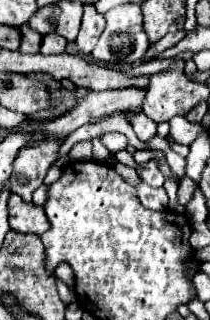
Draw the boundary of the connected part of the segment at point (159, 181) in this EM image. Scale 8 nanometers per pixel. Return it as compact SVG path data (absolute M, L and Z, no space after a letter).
M149 159L147 163L143 163L143 165L139 165L141 169L137 169L137 173L143 177L143 181L147 183L147 185L151 185L151 187L163 187L163 175L161 175L161 171L159 171L159 167L157 167L157 163L153 161L153 159Z

